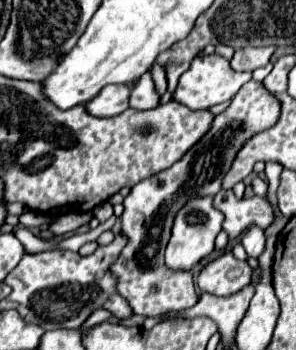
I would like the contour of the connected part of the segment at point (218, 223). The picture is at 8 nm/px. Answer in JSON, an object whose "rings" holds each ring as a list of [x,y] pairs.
{"rings":[[[196,198],[190,200],[176,216],[174,228],[172,228],[172,238],[166,248],[166,266],[170,270],[186,270],[190,272],[198,262],[202,262],[206,256],[214,252],[214,240],[218,232],[222,230],[224,214],[218,212],[212,206],[212,198]]]}

